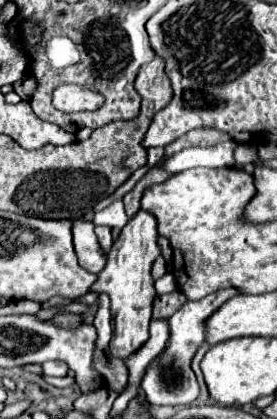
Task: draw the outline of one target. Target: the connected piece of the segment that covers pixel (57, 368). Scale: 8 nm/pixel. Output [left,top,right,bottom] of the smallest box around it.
[42,361,68,377]

